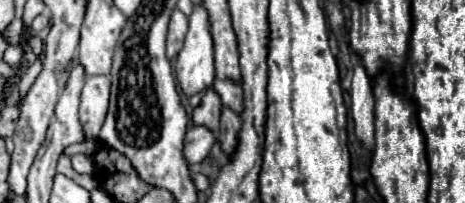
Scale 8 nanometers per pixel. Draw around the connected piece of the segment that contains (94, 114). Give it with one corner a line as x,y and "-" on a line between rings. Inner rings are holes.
105,75
87,77
79,105
79,121
83,125
85,137
97,137
107,115
107,103
109,103
109,77

